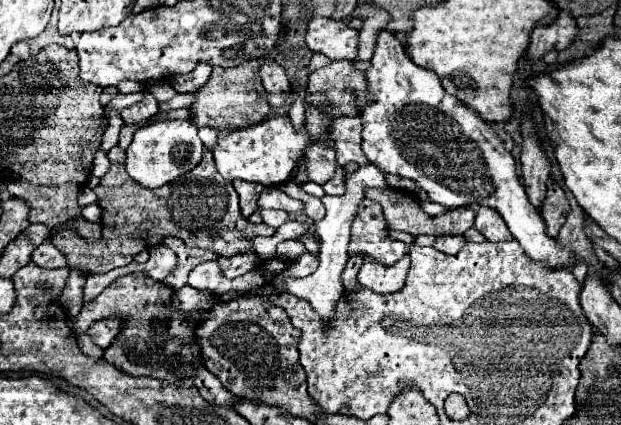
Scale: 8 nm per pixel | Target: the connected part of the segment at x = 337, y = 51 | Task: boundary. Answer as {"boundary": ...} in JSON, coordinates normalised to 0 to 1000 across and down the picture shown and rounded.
{"boundary":[[[504,40],[491,82],[491,101],[501,120],[520,125],[533,141],[573,141],[576,92],[578,73],[530,40]]]}

